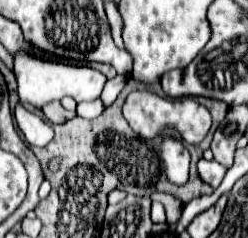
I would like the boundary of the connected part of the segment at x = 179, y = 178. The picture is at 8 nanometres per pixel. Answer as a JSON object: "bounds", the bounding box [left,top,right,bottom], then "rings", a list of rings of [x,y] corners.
{"bounds":[160,138,190,184],"rings":[[[164,138],[160,154],[164,160],[166,168],[164,172],[168,174],[168,180],[174,184],[184,184],[188,180],[188,164],[190,164],[190,154],[186,146],[180,140]]]}

